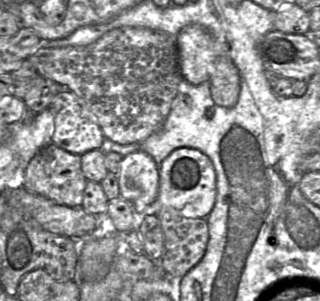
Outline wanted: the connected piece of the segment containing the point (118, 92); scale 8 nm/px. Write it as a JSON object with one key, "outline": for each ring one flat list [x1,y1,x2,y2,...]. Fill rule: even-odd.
{"outline":[[142,27,114,28,85,46,41,47,27,59,36,67,38,74,74,92,93,114,105,138,122,145,140,143,162,126,183,79,178,62,176,37]]}

